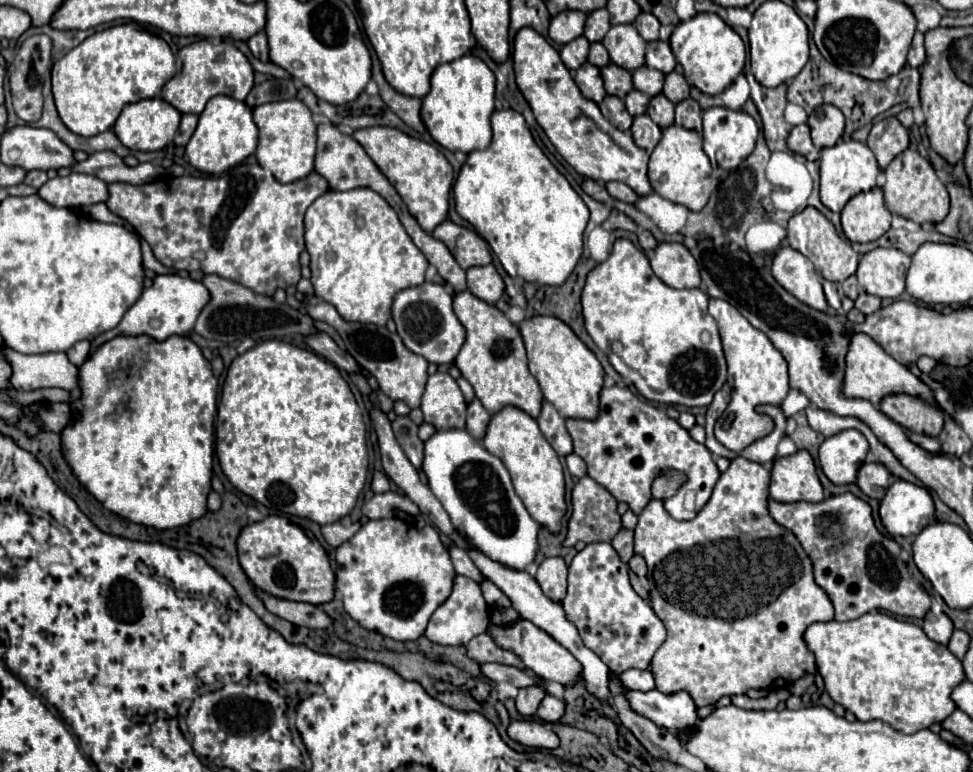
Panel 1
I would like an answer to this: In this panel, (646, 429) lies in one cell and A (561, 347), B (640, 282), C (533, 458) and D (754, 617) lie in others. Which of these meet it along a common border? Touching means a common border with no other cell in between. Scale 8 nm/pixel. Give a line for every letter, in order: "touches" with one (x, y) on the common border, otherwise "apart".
A: touches (596, 413)
B: touches (646, 399)
C: apart
D: touches (675, 493)

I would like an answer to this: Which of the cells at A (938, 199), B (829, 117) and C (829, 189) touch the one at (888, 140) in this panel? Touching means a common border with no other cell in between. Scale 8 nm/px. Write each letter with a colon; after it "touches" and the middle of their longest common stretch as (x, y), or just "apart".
A: touches (895, 157)
B: apart
C: touches (874, 155)

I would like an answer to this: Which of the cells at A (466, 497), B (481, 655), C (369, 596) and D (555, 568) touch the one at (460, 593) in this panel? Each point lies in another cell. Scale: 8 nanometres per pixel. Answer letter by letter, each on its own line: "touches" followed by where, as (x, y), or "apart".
A: apart
B: touches (474, 637)
C: touches (440, 603)
D: apart

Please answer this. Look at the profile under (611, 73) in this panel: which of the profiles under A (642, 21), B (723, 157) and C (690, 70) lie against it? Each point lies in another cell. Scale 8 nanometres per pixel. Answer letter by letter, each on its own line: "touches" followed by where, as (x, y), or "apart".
A: apart
B: apart
C: apart

